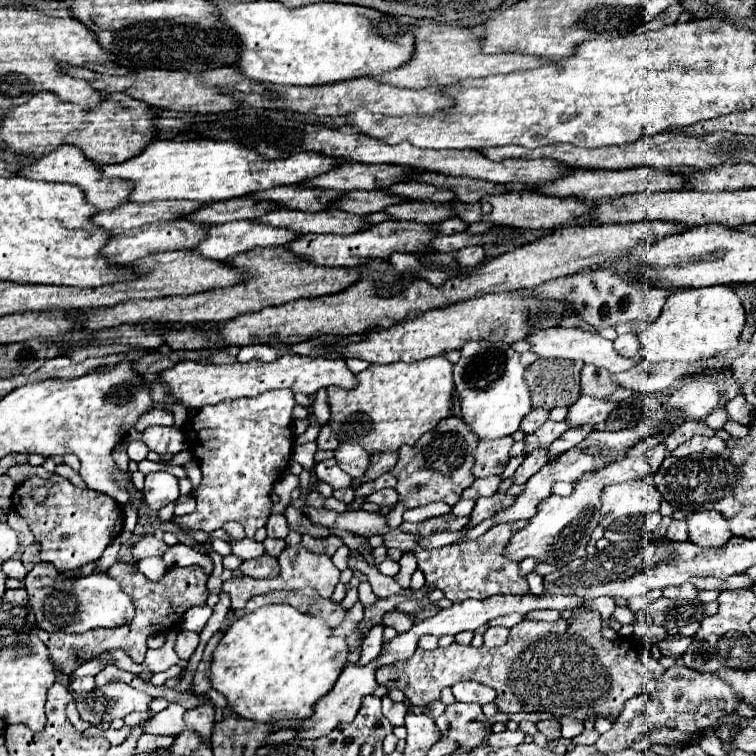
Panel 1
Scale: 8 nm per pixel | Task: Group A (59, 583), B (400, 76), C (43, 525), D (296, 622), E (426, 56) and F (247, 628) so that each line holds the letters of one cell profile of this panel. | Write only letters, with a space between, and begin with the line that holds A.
A
B E
C
D F

